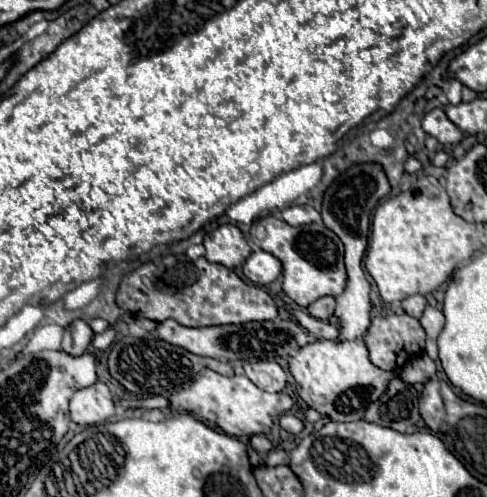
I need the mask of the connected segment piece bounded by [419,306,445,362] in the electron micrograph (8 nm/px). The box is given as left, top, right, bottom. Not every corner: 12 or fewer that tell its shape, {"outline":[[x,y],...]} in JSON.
{"outline":[[433,306],[419,318],[425,334],[429,358],[437,362],[437,338],[445,318]]}

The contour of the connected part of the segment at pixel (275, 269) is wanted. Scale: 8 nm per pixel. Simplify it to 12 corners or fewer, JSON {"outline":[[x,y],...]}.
{"outline":[[265,250],[245,260],[243,274],[253,284],[271,284],[281,262]]}

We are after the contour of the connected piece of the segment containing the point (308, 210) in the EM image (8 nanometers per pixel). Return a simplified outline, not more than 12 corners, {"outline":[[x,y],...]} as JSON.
{"outline":[[287,206],[283,220],[291,226],[321,222],[311,206]]}

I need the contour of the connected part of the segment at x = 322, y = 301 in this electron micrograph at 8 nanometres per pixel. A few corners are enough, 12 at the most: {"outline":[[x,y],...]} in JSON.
{"outline":[[331,296],[317,298],[307,306],[313,318],[331,318]]}

